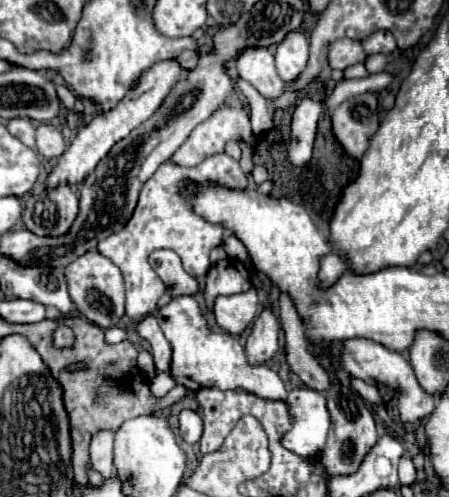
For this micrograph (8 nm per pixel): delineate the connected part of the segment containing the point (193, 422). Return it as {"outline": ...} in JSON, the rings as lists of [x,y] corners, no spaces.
{"outline":[[[181,411],[179,413],[179,435],[183,437],[185,443],[197,443],[203,435],[203,419],[195,411]]]}

